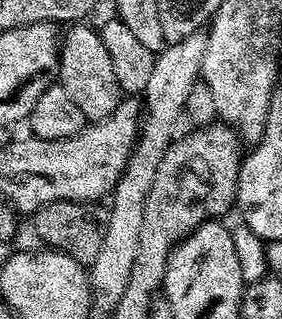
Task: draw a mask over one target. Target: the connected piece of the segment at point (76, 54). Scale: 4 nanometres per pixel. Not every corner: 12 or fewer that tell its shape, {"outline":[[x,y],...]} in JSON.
{"outline":[[70,24],[59,83],[87,119],[123,94],[100,32]]}

